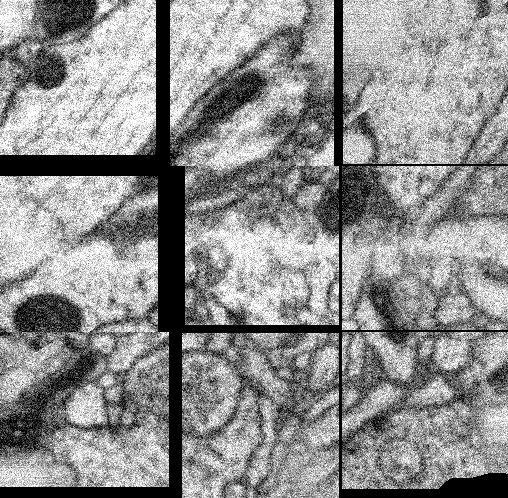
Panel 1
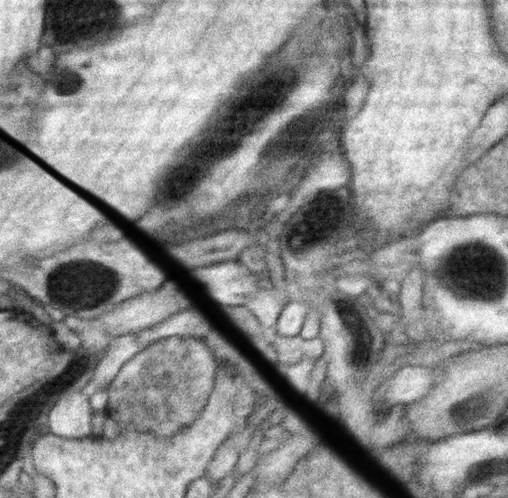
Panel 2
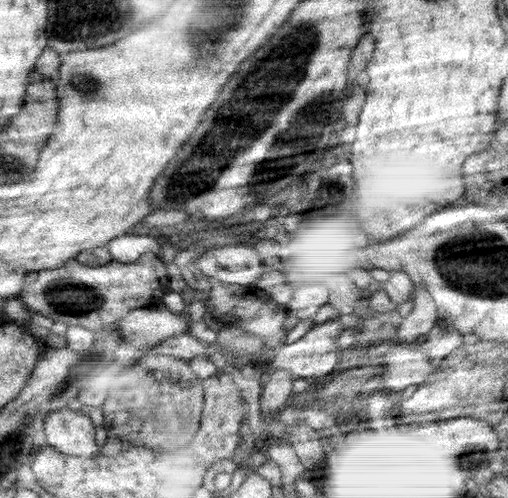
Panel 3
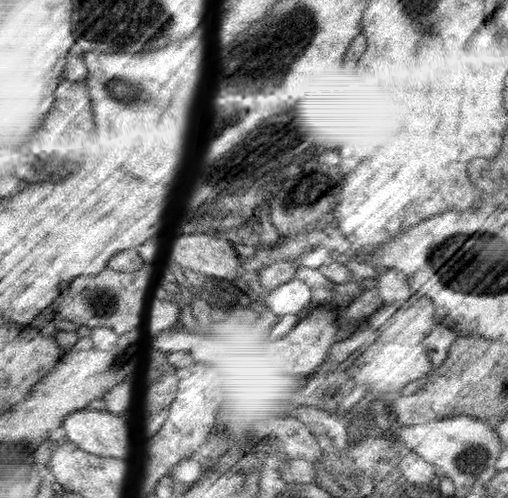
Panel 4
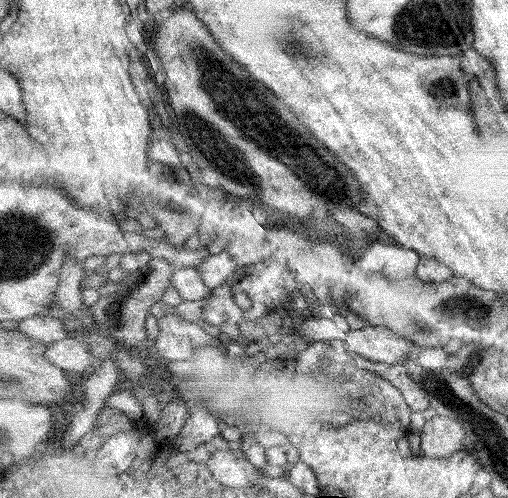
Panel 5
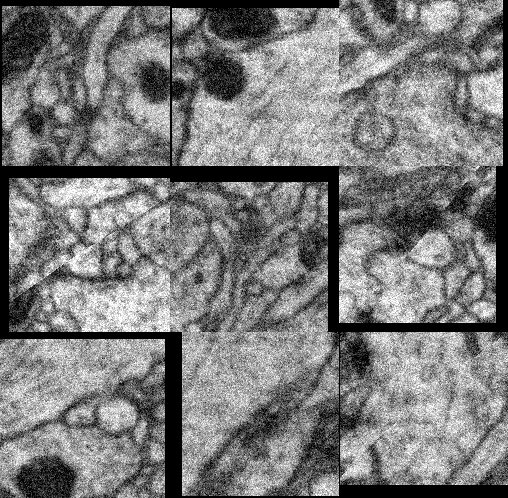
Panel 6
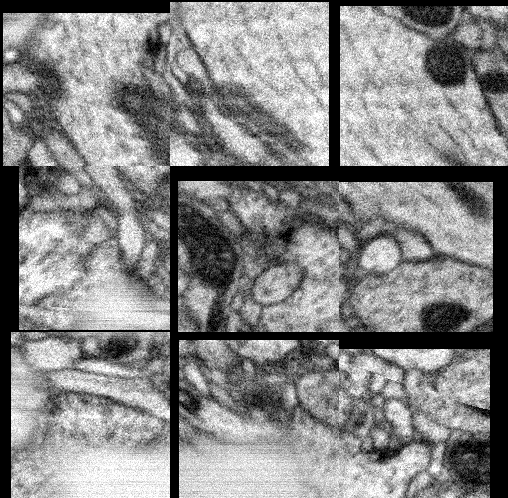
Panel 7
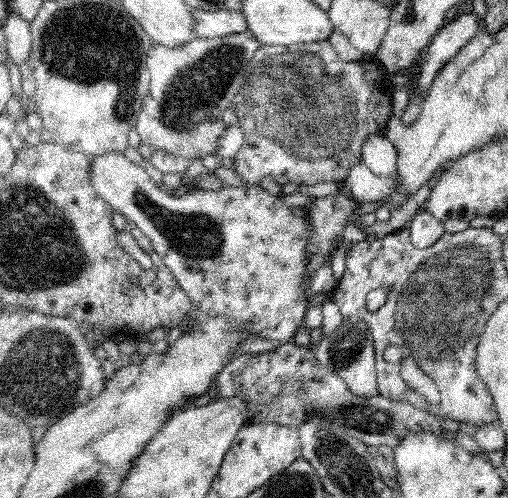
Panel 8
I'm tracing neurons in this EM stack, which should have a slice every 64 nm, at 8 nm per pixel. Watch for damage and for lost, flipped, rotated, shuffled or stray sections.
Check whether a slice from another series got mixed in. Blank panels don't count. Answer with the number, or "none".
8

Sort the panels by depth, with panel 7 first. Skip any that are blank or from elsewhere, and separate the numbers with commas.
7, 6, 1, 2, 5, 3, 4

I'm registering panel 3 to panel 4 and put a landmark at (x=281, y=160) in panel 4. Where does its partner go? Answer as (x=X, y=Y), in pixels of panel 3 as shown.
(x=301, y=173)

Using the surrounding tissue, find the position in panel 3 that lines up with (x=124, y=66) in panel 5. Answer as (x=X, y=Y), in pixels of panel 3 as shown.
(x=373, y=84)

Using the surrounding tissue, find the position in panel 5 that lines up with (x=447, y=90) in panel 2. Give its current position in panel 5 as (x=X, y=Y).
(x=61, y=67)

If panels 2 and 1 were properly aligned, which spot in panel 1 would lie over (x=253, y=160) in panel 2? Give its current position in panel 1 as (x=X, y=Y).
(x=235, y=144)

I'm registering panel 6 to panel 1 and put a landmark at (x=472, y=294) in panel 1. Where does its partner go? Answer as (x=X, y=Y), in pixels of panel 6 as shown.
(x=128, y=118)

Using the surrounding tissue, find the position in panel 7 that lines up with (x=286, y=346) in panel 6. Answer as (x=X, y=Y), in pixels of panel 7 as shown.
(x=230, y=22)

